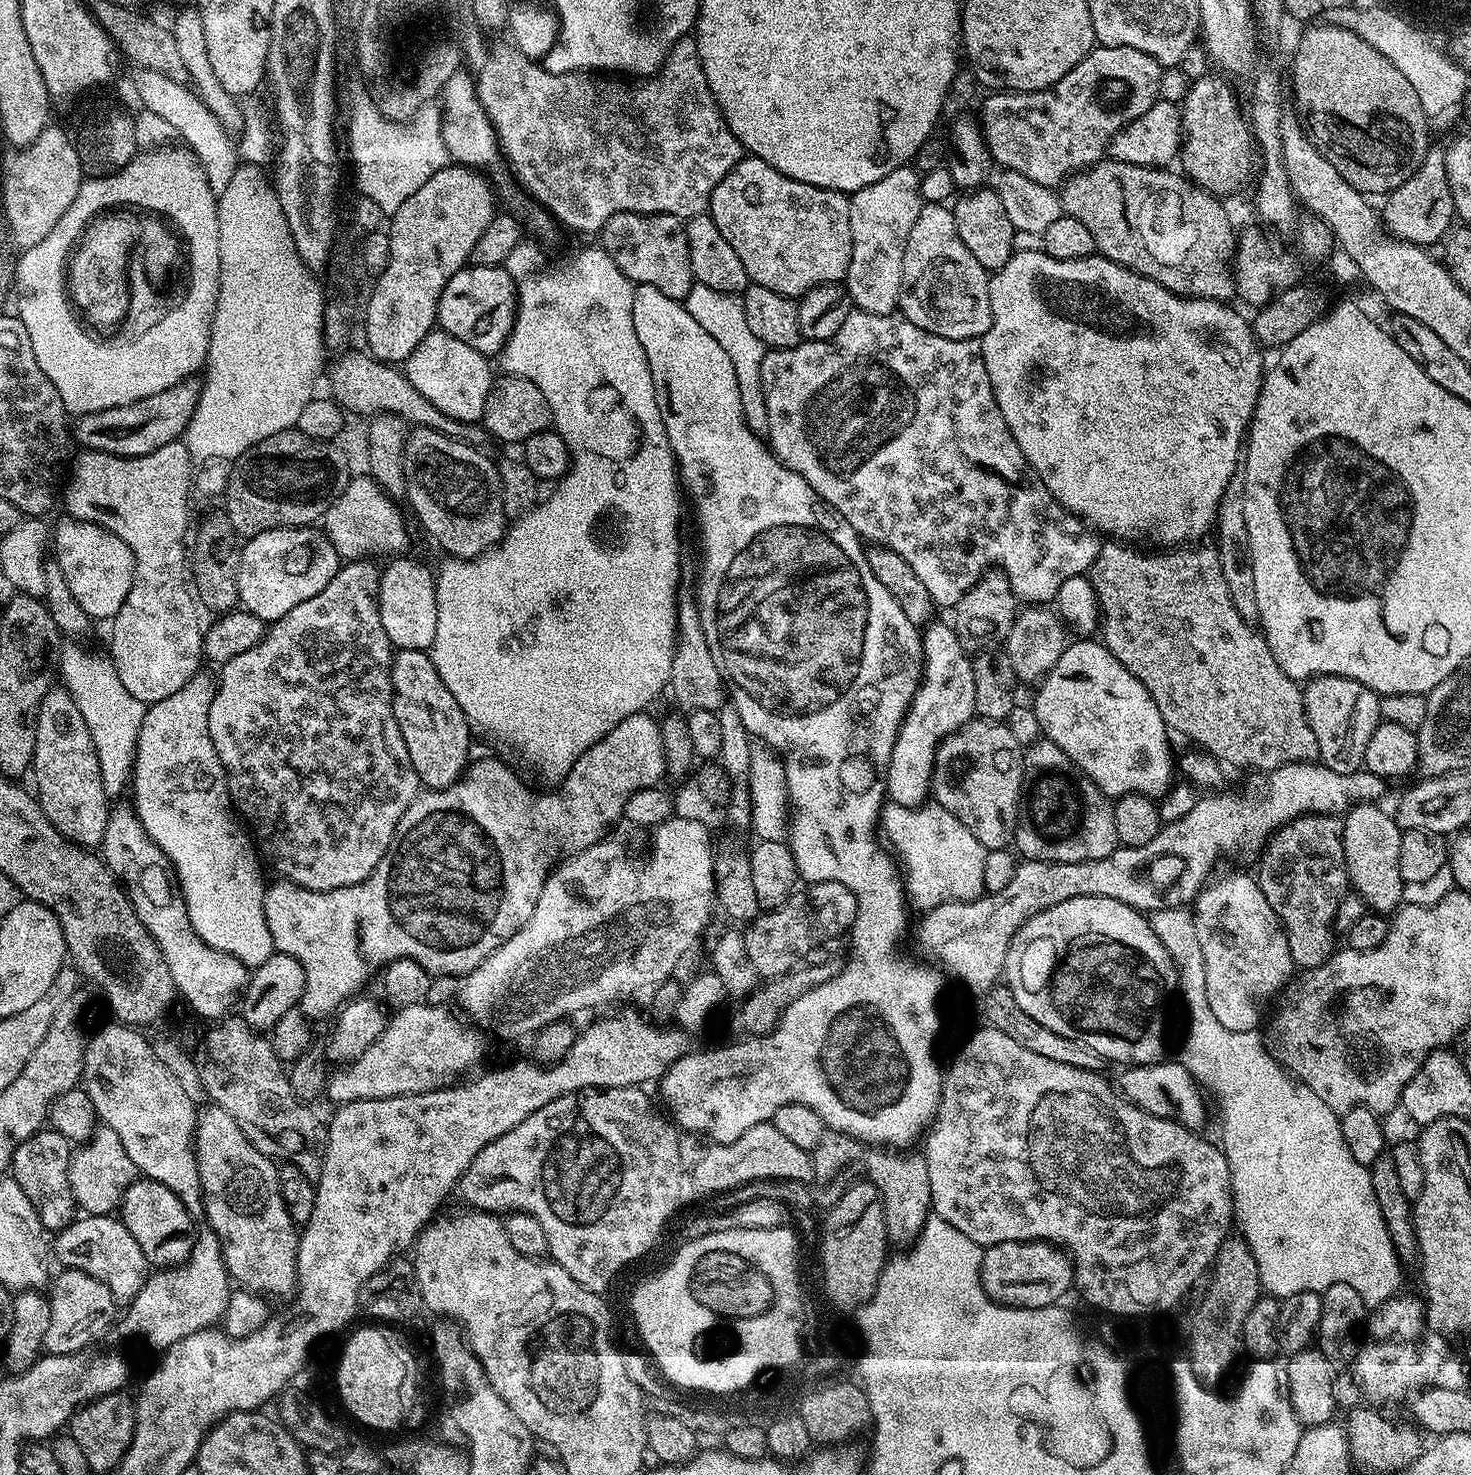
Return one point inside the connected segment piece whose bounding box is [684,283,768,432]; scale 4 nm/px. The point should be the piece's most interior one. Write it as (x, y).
(721, 314)

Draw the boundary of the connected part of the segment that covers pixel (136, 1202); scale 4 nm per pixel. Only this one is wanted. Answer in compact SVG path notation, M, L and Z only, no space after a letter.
M137 1178L120 1200L118 1219L126 1226L126 1230L130 1230L134 1242L138 1242L138 1246L142 1246L142 1254L146 1254L149 1265L155 1266L157 1269L175 1268L177 1264L185 1264L190 1258L198 1235L197 1221L188 1213L186 1206L182 1206L178 1194L174 1194L174 1190L166 1190L166 1186L162 1186L162 1182Z

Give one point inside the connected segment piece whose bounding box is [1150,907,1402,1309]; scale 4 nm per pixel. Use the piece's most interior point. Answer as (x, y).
(1306, 1207)

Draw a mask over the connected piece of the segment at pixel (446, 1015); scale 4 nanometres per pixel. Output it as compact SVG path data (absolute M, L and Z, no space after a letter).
M427 1002L395 1009L378 1042L366 1054L337 1067L329 1075L327 1098L339 1106L359 1100L435 1092L438 1086L451 1081L451 1076L466 1071L468 1064L478 1063L488 1052L489 1037L467 1019L456 1017L452 1010Z

